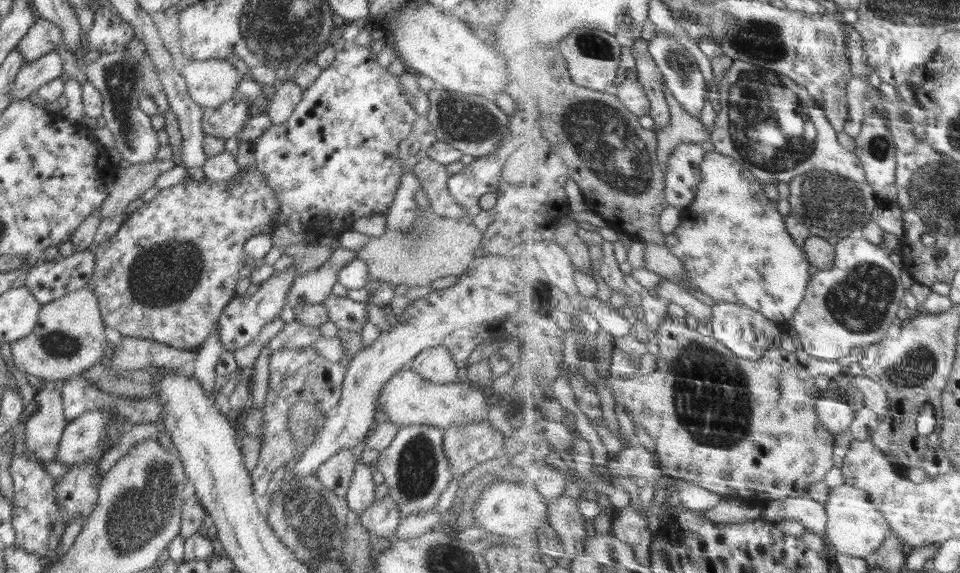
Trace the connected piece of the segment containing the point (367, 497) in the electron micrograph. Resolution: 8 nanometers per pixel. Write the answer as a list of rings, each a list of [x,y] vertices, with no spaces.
[[[357,461],[354,472],[345,494],[349,509],[362,513],[373,504],[377,492],[377,484],[373,481],[373,472],[369,465]]]

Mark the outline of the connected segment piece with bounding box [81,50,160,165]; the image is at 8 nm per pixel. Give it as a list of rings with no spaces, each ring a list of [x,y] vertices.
[[[128,50],[116,51],[109,55],[102,54],[99,60],[86,64],[81,70],[88,77],[87,82],[98,89],[101,95],[105,128],[114,136],[114,148],[122,155],[122,159],[132,165],[154,160],[160,144],[157,132],[151,125],[151,118],[139,108],[139,98],[144,92],[144,77],[137,59],[132,58]]]

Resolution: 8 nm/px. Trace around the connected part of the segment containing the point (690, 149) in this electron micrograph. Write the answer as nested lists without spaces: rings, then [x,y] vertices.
[[[684,142],[669,158],[666,194],[670,207],[686,212],[697,201],[703,179],[706,148],[700,143]]]

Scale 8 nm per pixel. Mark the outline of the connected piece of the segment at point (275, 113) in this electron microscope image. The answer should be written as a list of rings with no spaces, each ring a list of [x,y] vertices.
[[[290,80],[281,82],[276,94],[272,96],[272,102],[267,106],[267,113],[272,125],[286,123],[302,100],[302,96],[303,89],[298,87],[296,83]]]

